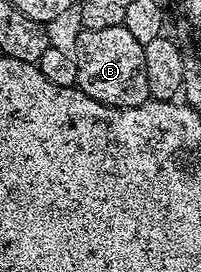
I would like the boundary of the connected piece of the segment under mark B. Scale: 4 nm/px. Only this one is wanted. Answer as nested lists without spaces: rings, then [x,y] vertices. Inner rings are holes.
[[[124,26],[112,29],[82,29],[79,30],[78,40],[72,46],[72,54],[76,61],[76,84],[92,101],[100,101],[109,107],[139,107],[150,99],[148,89],[148,69],[144,65],[144,45],[128,33]]]

